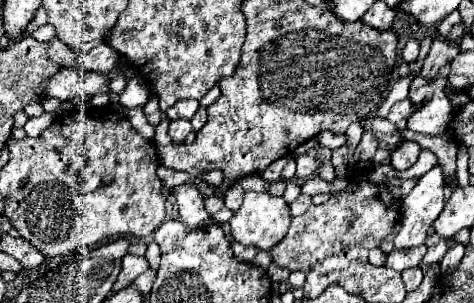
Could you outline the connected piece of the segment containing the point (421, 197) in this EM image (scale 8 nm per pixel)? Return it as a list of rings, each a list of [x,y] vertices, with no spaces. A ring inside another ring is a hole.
[[[436,164],[402,200],[402,228],[394,238],[394,248],[406,250],[422,246],[430,224],[442,212],[446,200],[448,190],[444,188],[442,166]]]

